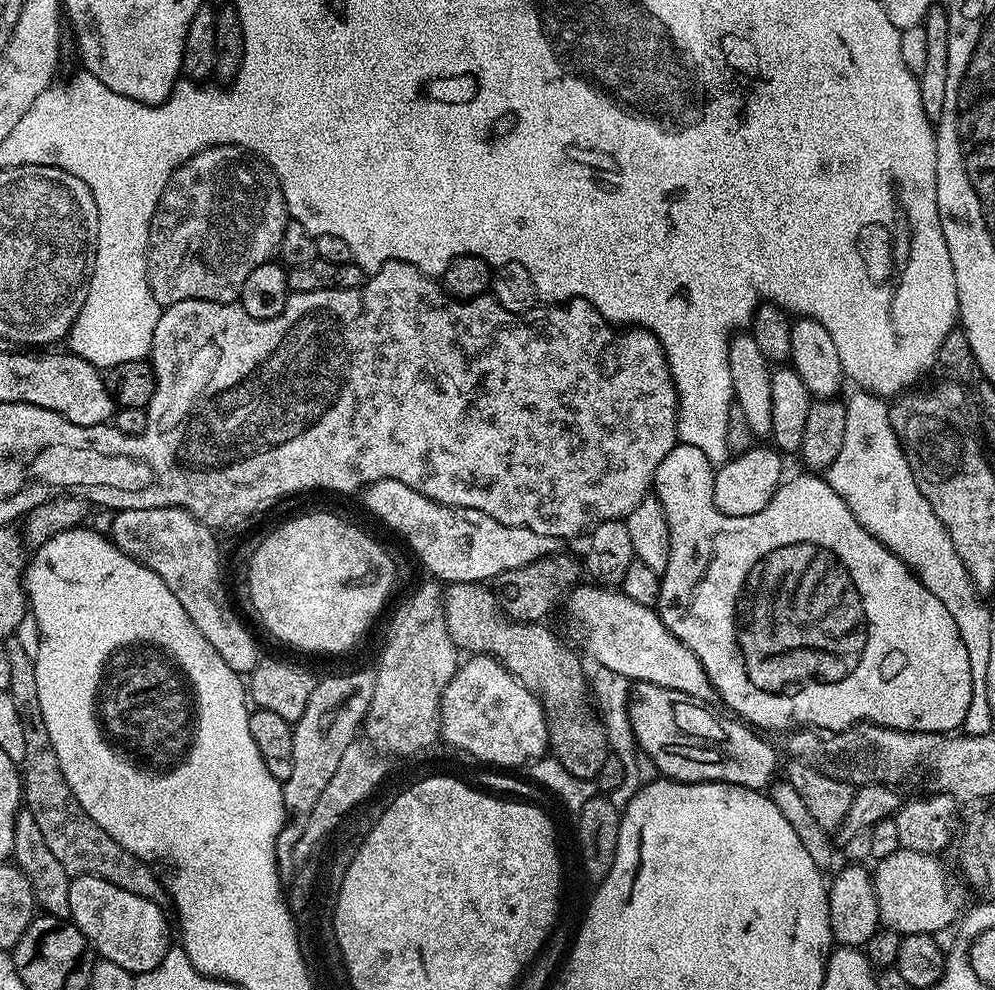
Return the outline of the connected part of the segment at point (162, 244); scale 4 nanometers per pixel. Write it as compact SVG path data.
M223 144L212 148L201 147L199 150L193 151L170 178L170 182L154 210L154 218L150 222L150 230L148 231L148 281L154 298L162 306L183 300L213 300L219 304L231 304L239 301L240 291L248 275L253 270L258 270L258 266L269 263L277 255L282 242L282 230L286 230L289 219L288 208L284 204L284 195L280 189L278 178L263 160L253 156L251 152L245 152L243 148L235 148L233 144Z

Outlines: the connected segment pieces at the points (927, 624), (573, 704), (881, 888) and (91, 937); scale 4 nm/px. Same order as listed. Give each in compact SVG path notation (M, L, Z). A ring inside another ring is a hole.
M679 442L673 446L670 454L666 454L666 458L662 458L662 466L658 466L654 495L666 514L670 530L670 562L660 578L658 611L666 631L674 634L674 638L681 640L698 658L718 700L720 696L721 702L729 708L727 711L753 729L769 728L779 734L789 730L804 730L809 726L827 733L841 732L844 728L865 722L903 732L952 734L963 729L960 727L972 708L974 678L970 674L970 654L966 654L966 646L962 646L954 618L950 618L946 606L942 606L942 602L938 602L938 598L934 598L934 594L922 586L920 579L908 565L901 562L900 557L895 556L885 544L859 524L850 506L831 488L827 479L820 474L803 474L793 480L785 479L761 512L748 517L730 517L716 509L712 493L713 475L714 466L706 454L698 450L698 446Z
M458 582L448 584L444 588L444 613L446 626L450 630L450 638L457 649L468 651L468 654L491 656L497 660L514 678L522 682L539 698L544 705L544 715L548 718L548 742L550 752L575 778L595 781L598 770L602 770L602 762L610 755L607 735L604 725L595 715L588 713L584 703L590 700L589 681L586 679L586 668L580 665L580 660L564 644L556 641L556 636L543 623L522 624L509 620L508 615L500 607L495 591L487 583L471 584Z
M898 849L885 860L875 861L872 884L878 898L881 925L900 933L940 934L943 928L957 923L956 900L948 889L948 876L935 855L918 850Z
M77 876L69 886L69 917L72 923L82 930L88 943L103 959L118 962L122 970L133 974L154 970L166 958L170 947L168 941L168 920L164 917L161 905L155 900L147 900L138 894L130 894L130 890L122 890L122 886L114 886L106 882L106 878L93 876Z

